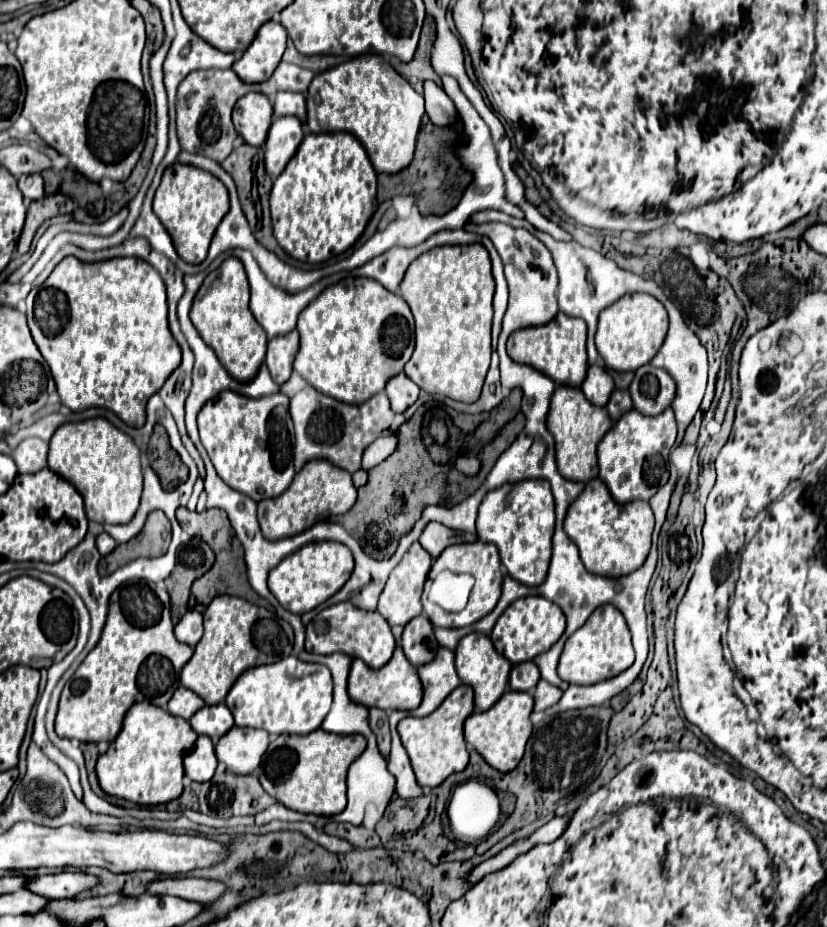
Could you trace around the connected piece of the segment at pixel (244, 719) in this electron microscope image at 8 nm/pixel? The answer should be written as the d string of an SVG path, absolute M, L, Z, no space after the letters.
M297 657L281 659L273 665L247 669L231 687L225 703L239 727L265 729L271 735L305 735L319 729L333 701L333 683L327 667L305 663Z

